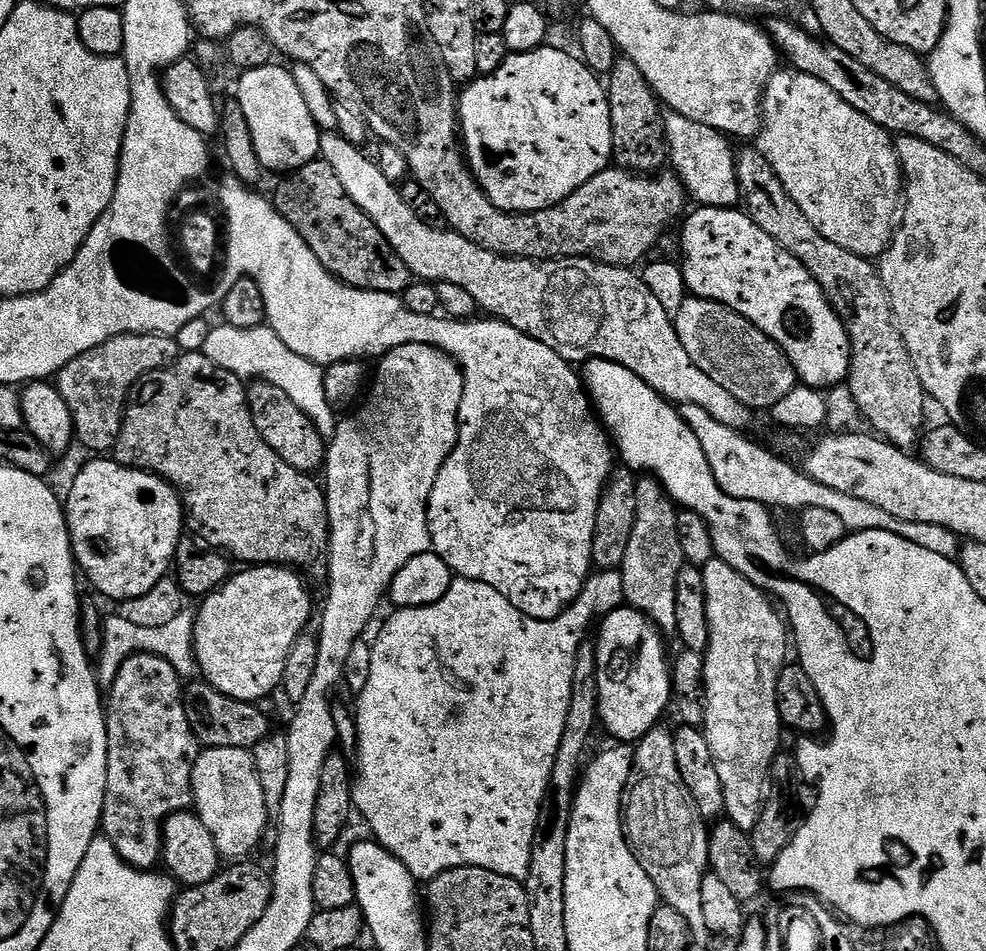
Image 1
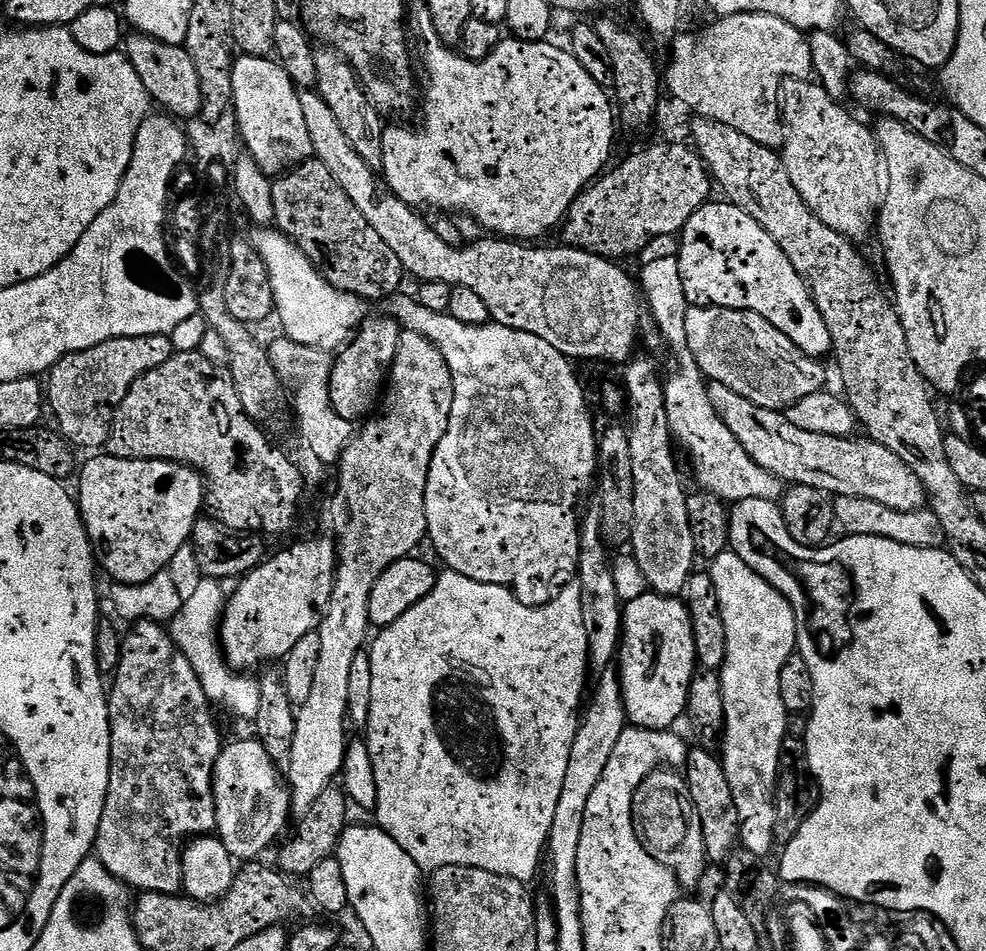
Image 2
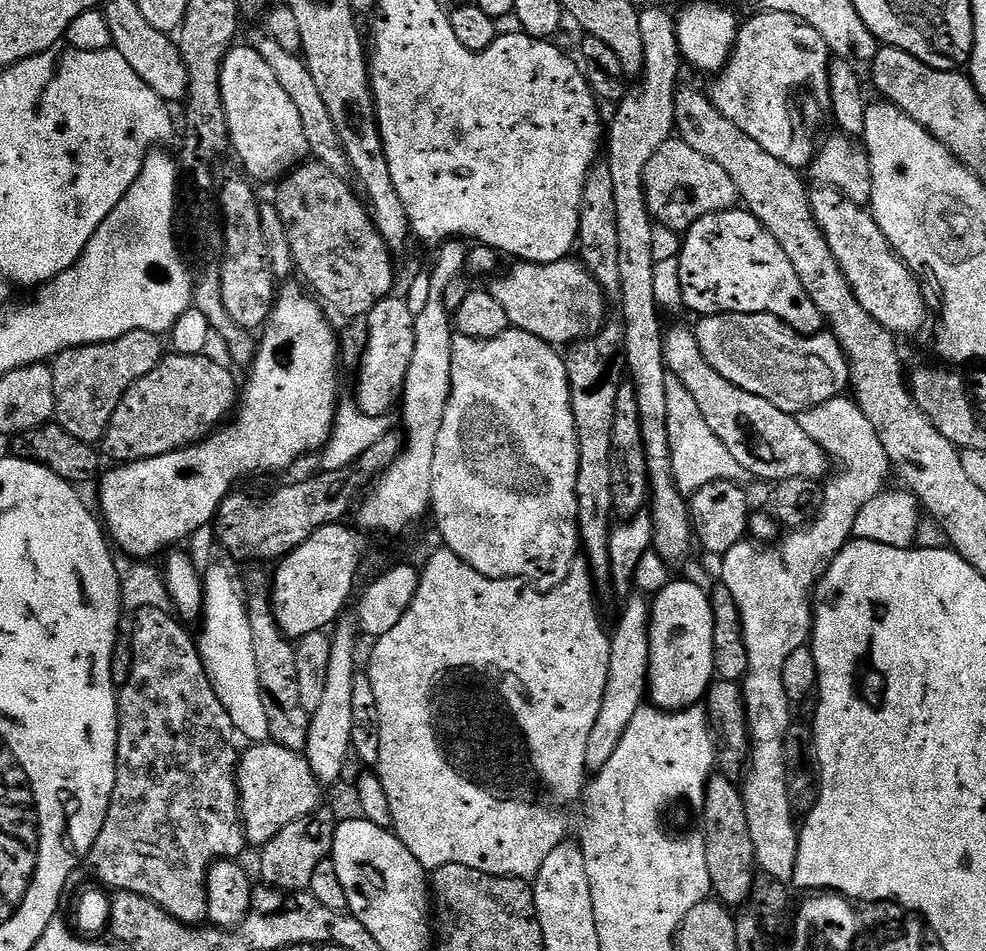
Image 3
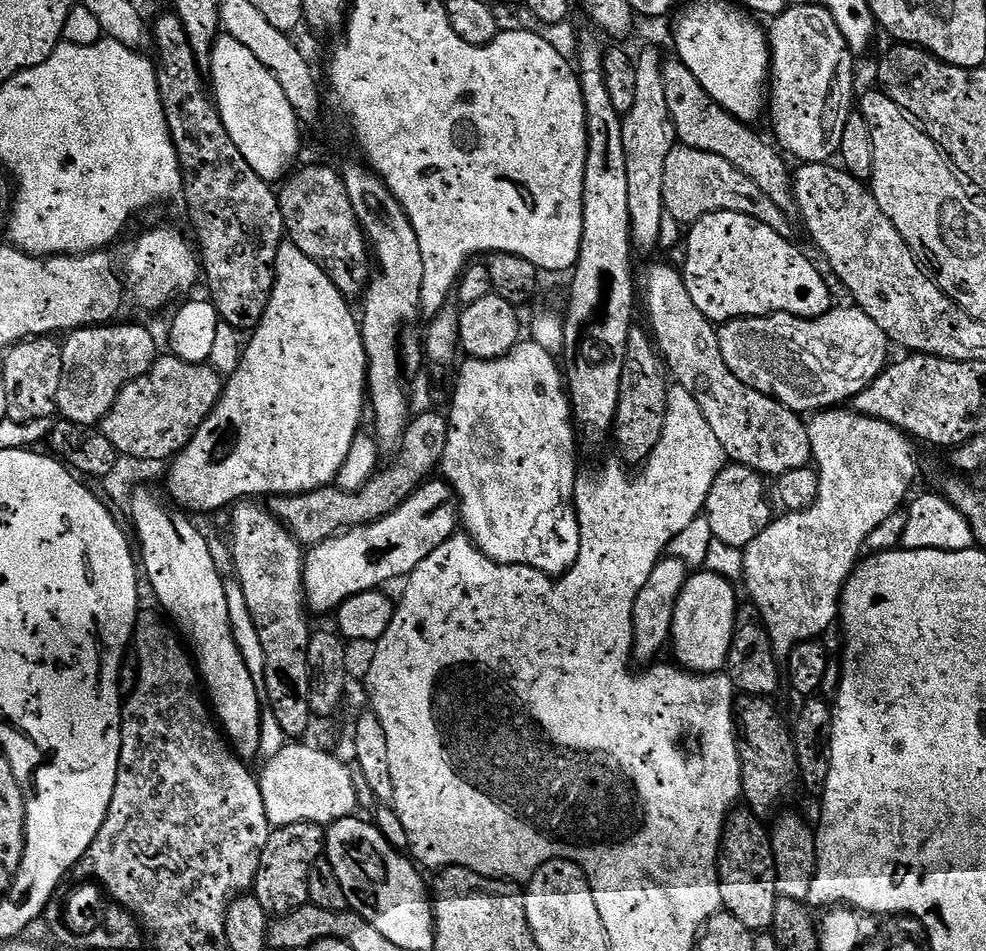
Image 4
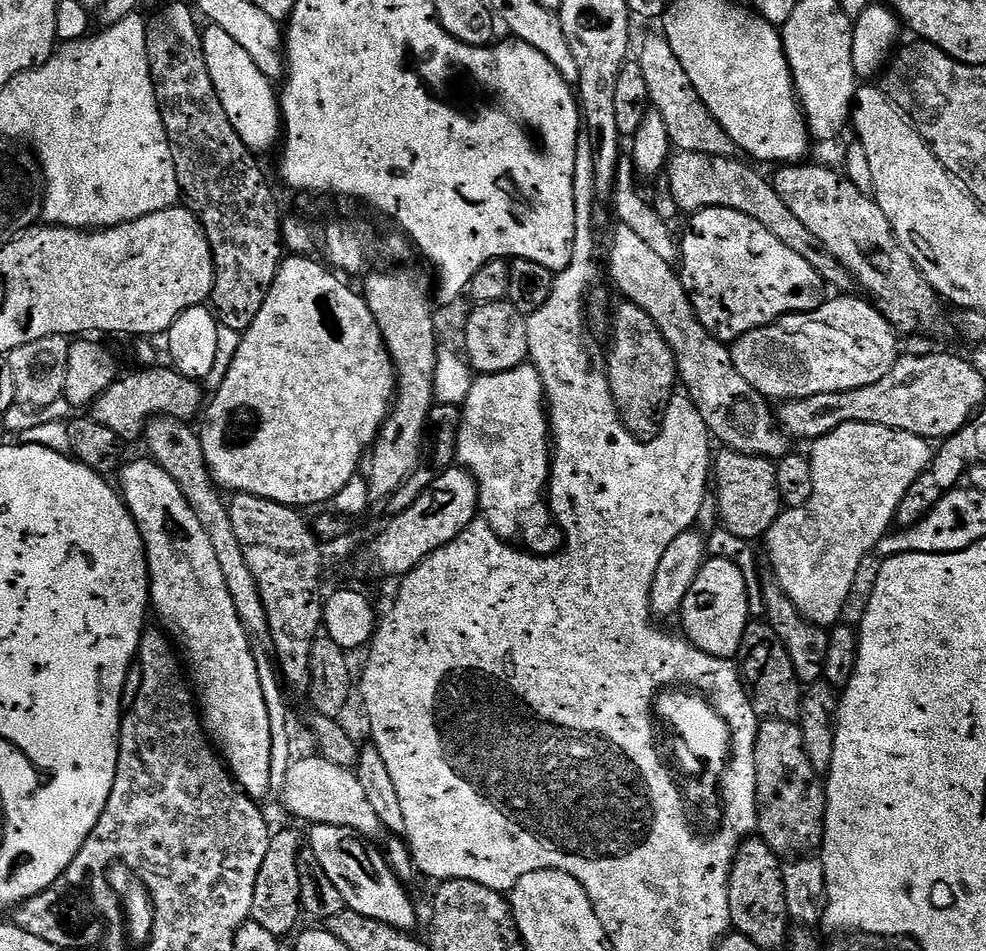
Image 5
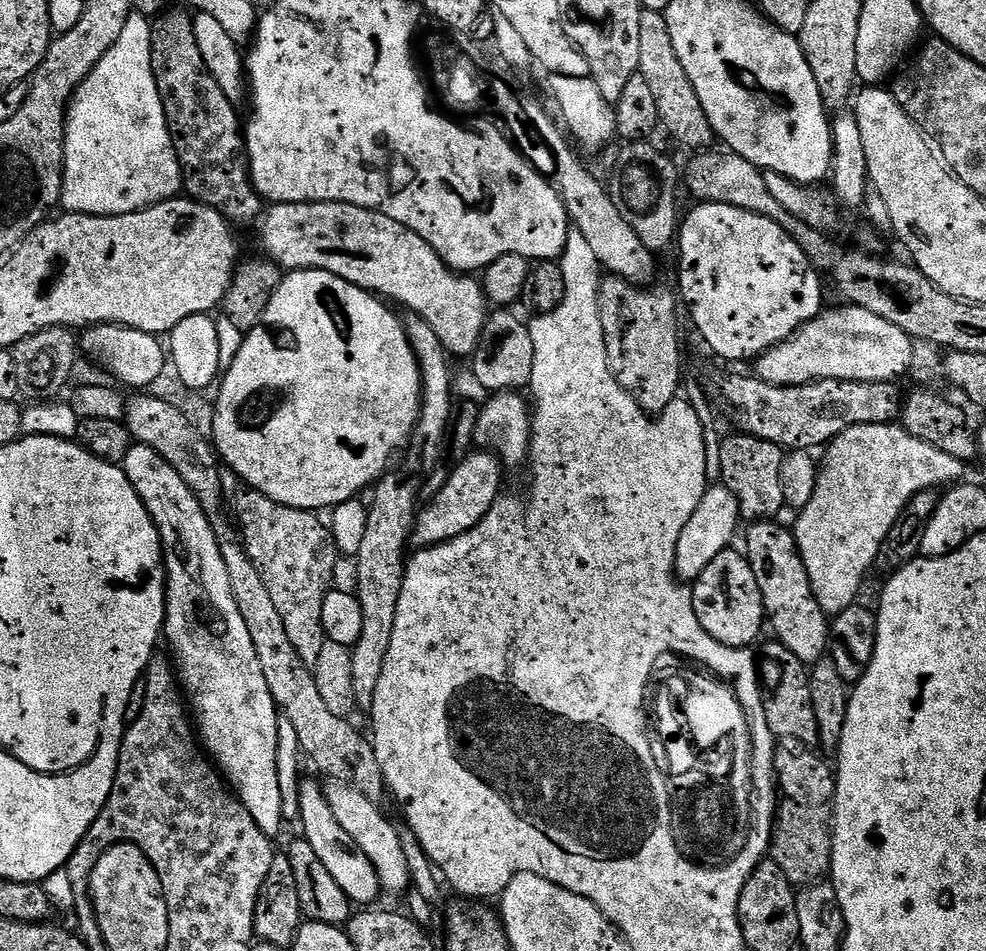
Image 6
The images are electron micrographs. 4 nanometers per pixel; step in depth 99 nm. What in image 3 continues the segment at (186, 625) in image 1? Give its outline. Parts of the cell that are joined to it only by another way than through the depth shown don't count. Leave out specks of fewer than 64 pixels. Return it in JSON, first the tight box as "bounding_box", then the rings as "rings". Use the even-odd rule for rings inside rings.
{"bounding_box":[198,563,270,744],"rings":[[[213,563],[212,567],[202,576],[204,586],[204,611],[202,623],[199,625],[198,647],[200,657],[204,663],[204,669],[208,680],[214,686],[222,706],[226,706],[226,714],[230,714],[230,722],[237,733],[240,732],[252,744],[263,744],[270,734],[270,721],[266,718],[266,710],[262,707],[262,694],[260,693],[260,675],[258,674],[258,662],[254,662],[254,642],[250,638],[250,618],[246,607],[245,597],[240,596],[232,576],[220,565]]]}

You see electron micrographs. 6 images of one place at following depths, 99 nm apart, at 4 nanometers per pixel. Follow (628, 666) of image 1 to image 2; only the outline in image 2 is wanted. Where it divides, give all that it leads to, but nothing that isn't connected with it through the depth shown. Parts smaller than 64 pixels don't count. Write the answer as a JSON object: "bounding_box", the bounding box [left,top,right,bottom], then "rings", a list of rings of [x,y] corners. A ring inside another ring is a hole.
{"bounding_box":[618,590,697,732],"rings":[[[644,590],[641,596],[636,596],[624,604],[624,634],[620,637],[618,675],[631,727],[655,732],[671,729],[672,723],[687,713],[692,675],[697,670],[696,639],[688,605],[683,599],[659,596],[657,592]]]}

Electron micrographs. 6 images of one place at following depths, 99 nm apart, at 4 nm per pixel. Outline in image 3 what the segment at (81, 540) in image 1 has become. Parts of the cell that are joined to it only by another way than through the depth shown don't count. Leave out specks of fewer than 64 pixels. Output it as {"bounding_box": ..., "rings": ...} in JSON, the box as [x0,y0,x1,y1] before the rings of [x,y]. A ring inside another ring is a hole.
{"bounding_box":[98,284,340,561],"rings":[[[288,284],[279,289],[276,304],[272,307],[272,316],[262,329],[264,337],[259,337],[256,358],[247,373],[248,381],[245,384],[243,381],[242,395],[235,413],[236,421],[233,424],[225,423],[199,442],[190,444],[187,448],[179,448],[176,452],[112,466],[109,472],[107,469],[99,477],[98,512],[111,543],[121,553],[139,561],[147,561],[160,551],[163,553],[179,545],[176,544],[179,540],[187,541],[200,526],[215,521],[221,502],[233,491],[232,483],[235,480],[240,480],[243,476],[256,476],[259,472],[280,472],[283,468],[290,467],[295,460],[302,459],[307,452],[316,454],[324,448],[332,432],[338,407],[336,355],[340,348],[336,345],[336,336],[332,333],[327,318],[324,317],[325,309],[301,288],[296,284]]]}

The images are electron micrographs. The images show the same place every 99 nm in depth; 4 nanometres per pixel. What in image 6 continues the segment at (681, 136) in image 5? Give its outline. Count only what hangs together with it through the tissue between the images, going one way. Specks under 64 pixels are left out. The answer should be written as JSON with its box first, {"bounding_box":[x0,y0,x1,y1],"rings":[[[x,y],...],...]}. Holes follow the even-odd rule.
{"bounding_box":[638,12,714,150],"rings":[[[663,12],[640,13],[638,26],[638,62],[639,76],[646,78],[650,90],[654,94],[654,103],[658,106],[660,124],[680,144],[692,150],[704,150],[714,140],[712,126],[706,118],[706,110],[702,110],[702,102],[698,102],[698,94],[686,78],[686,70],[682,70],[682,62],[678,62],[678,54],[674,54],[674,42],[670,38],[670,30],[666,26]]]}

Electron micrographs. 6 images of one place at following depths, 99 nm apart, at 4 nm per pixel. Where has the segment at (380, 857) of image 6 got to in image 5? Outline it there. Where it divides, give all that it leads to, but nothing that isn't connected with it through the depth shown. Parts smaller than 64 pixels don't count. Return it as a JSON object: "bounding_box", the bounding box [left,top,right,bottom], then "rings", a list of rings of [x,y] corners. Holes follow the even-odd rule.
{"bounding_box":[282,754,382,838],"rings":[[[319,754],[293,759],[282,781],[284,804],[300,820],[309,820],[309,825],[333,824],[354,828],[365,838],[376,838],[382,832],[377,814],[370,806],[365,791],[351,768],[343,768]]]}

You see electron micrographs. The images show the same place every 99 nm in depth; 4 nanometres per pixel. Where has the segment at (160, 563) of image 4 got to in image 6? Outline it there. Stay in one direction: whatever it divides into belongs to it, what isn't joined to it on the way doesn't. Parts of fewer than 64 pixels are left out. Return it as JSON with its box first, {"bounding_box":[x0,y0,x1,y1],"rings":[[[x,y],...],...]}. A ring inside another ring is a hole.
{"bounding_box":[123,443,286,838],"rings":[[[133,443],[123,462],[124,473],[130,478],[134,490],[142,498],[150,518],[156,523],[160,535],[160,547],[164,549],[164,571],[168,581],[166,590],[166,614],[163,639],[172,647],[171,659],[181,689],[190,705],[199,739],[215,767],[222,773],[233,792],[250,810],[250,818],[269,838],[276,838],[280,827],[286,824],[282,814],[282,786],[278,782],[278,722],[280,716],[270,686],[266,686],[266,674],[258,663],[258,654],[246,630],[246,621],[234,602],[234,590],[230,590],[230,574],[226,574],[226,562],[222,562],[222,550],[198,498],[186,486],[182,474],[162,458],[150,446]]]}

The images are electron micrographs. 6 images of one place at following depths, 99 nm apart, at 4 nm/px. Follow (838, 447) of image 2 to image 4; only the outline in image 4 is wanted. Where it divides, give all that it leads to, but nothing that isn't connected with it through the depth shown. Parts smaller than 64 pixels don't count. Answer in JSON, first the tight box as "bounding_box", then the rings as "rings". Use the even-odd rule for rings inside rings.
{"bounding_box":[642,264,812,478],"rings":[[[668,264],[650,265],[648,273],[644,276],[644,284],[642,280],[642,308],[648,311],[647,327],[671,379],[679,387],[687,390],[694,402],[698,402],[702,418],[710,422],[710,430],[714,438],[722,442],[722,450],[729,461],[744,464],[768,478],[781,476],[786,470],[809,467],[812,460],[812,443],[808,437],[807,423],[797,413],[791,412],[785,404],[778,403],[772,396],[762,394],[746,386],[746,382],[734,378],[726,362],[722,362],[722,352],[716,337],[717,325],[706,319],[702,310],[698,310],[698,306],[694,306],[694,298],[690,298],[683,275],[679,271],[675,272]]]}

